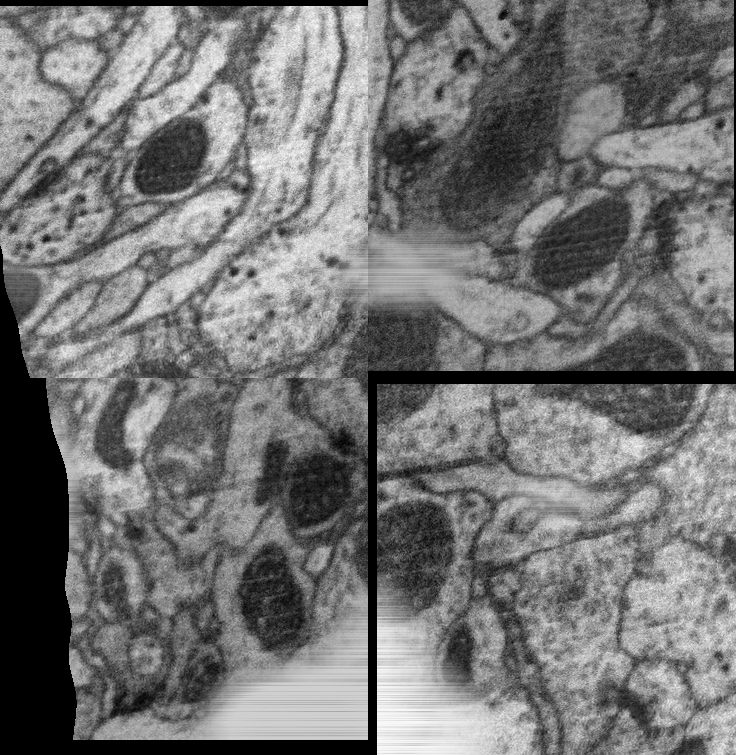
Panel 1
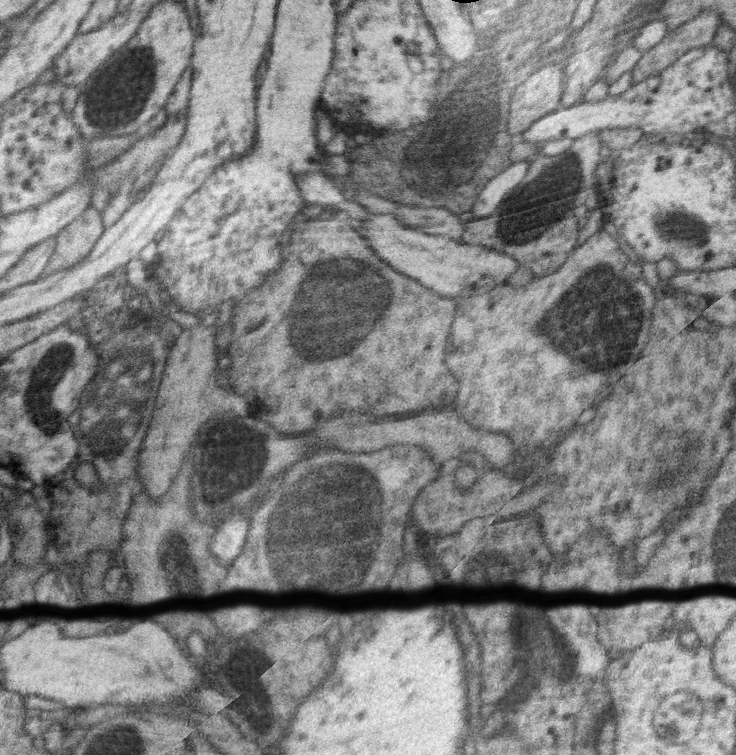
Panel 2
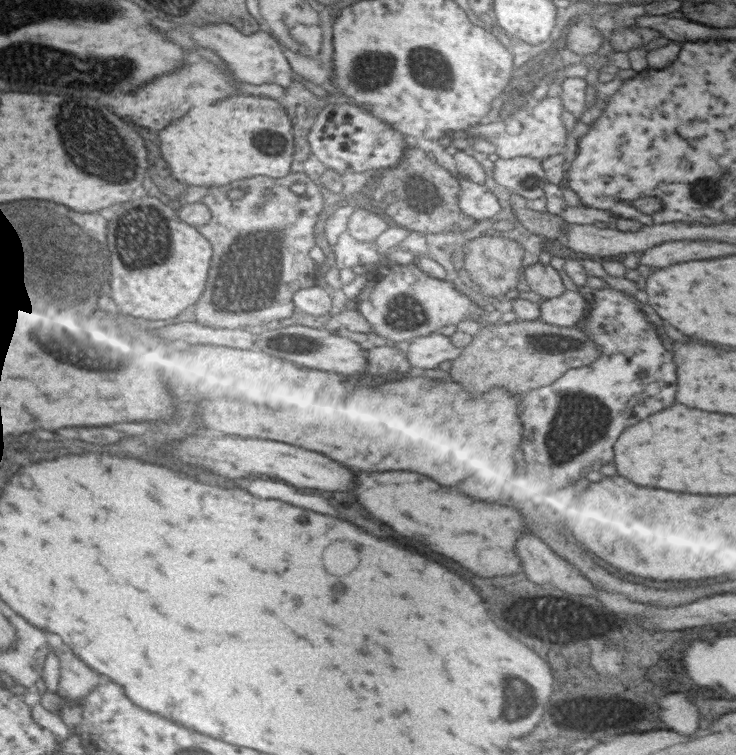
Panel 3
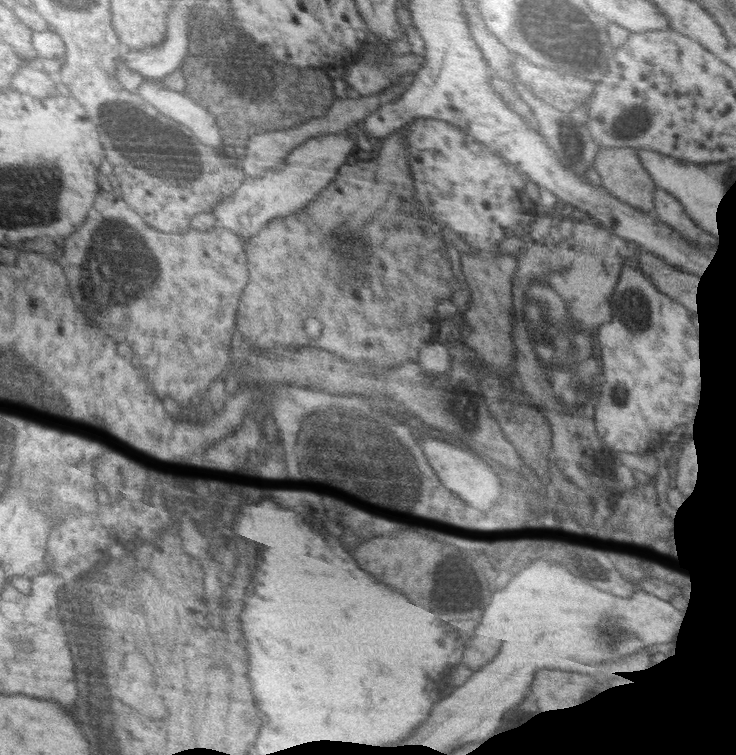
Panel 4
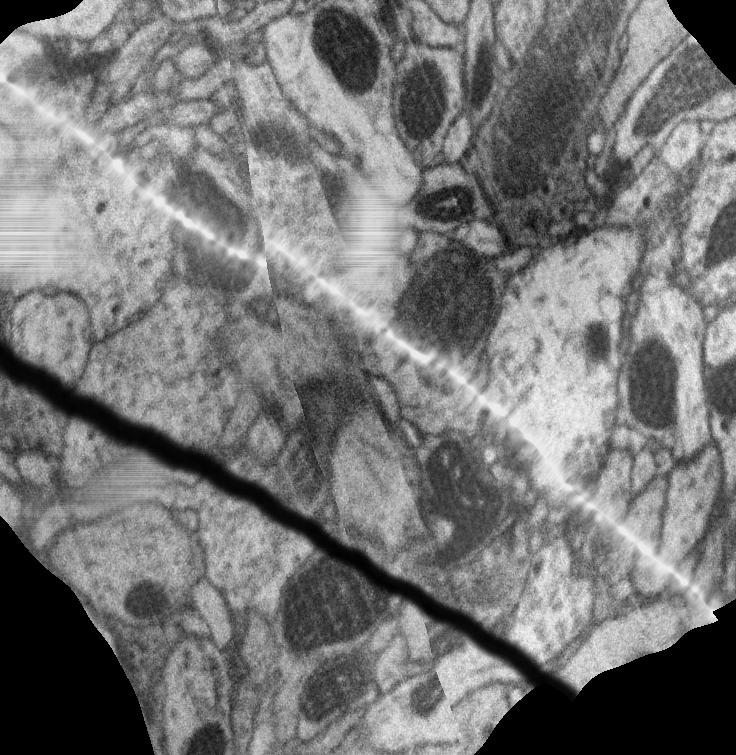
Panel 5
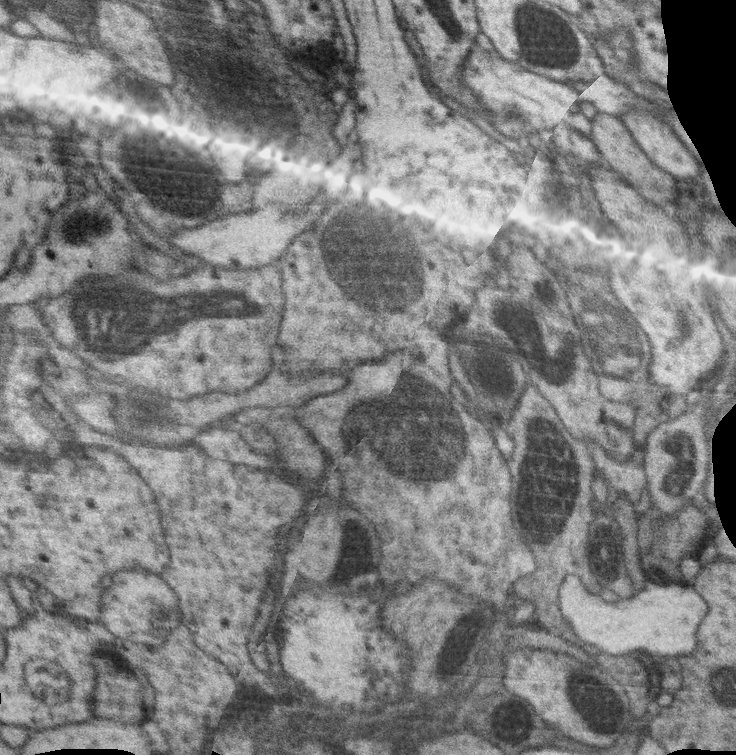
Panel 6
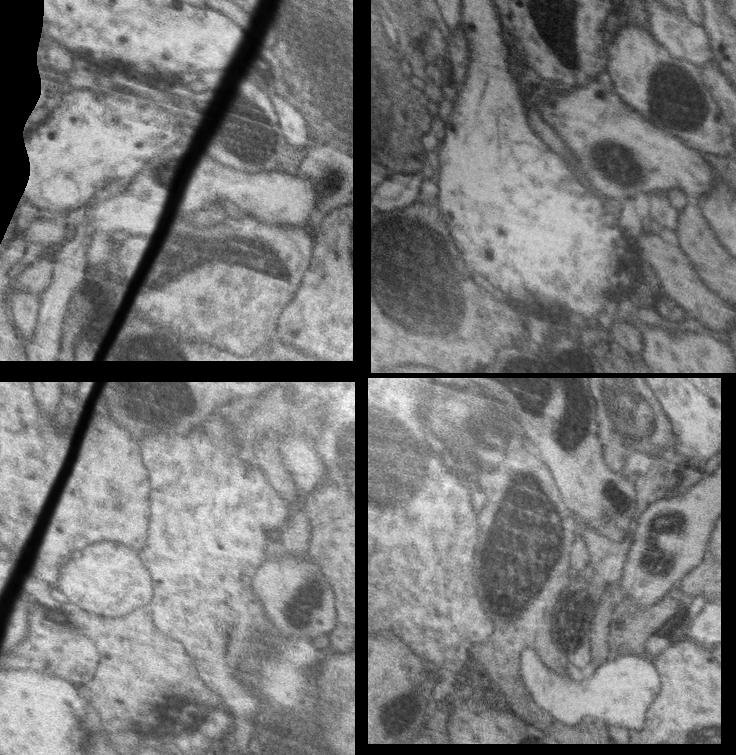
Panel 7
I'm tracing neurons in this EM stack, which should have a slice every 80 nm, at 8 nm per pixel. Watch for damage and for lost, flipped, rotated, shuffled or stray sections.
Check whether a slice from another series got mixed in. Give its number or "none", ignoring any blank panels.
3

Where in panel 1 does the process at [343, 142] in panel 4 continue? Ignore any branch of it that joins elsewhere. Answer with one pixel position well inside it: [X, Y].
[498, 314]

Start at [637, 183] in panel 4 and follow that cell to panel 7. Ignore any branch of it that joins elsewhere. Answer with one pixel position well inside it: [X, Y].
[723, 274]

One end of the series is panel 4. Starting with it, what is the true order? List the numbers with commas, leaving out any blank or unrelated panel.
4, 2, 1, 6, 7, 5

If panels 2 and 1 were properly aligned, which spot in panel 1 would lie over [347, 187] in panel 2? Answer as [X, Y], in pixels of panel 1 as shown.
[396, 226]

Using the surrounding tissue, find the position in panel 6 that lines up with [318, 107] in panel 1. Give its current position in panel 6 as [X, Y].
[407, 2]

